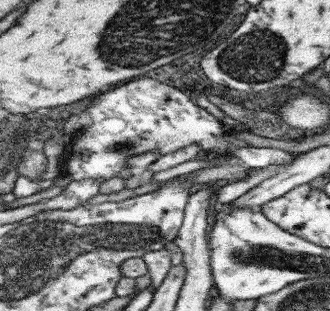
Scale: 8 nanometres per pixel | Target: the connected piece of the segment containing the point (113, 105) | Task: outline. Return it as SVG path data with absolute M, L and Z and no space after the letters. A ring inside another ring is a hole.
M137 79L137 81L125 83L121 87L115 87L111 91L104 91L97 97L92 97L85 111L91 119L91 125L78 131L60 153L63 163L59 164L59 174L62 177L69 173L71 180L99 178L102 182L111 177L119 177L120 171L126 168L124 161L130 155L143 152L157 152L158 155L165 155L189 144L197 144L200 147L200 155L203 157L229 156L233 158L234 162L241 162L250 168L289 163L293 159L293 155L283 152L283 150L253 148L234 142L228 135L228 126L224 126L224 123L213 115L206 113L205 109L193 104L186 95L177 91L177 87L167 87L167 83L157 83L153 79Z

